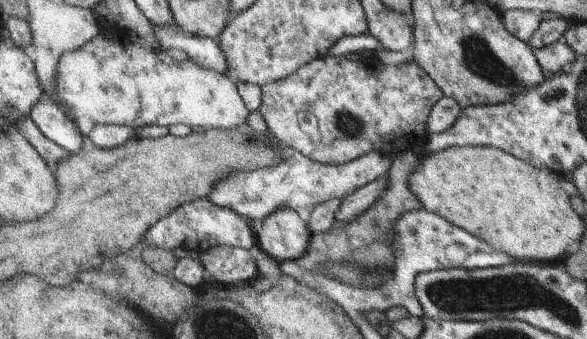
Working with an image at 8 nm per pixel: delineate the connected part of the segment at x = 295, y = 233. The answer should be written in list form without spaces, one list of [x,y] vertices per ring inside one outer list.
[[[280,208],[256,228],[258,245],[282,266],[288,268],[308,251],[314,236],[308,230],[306,214]]]

